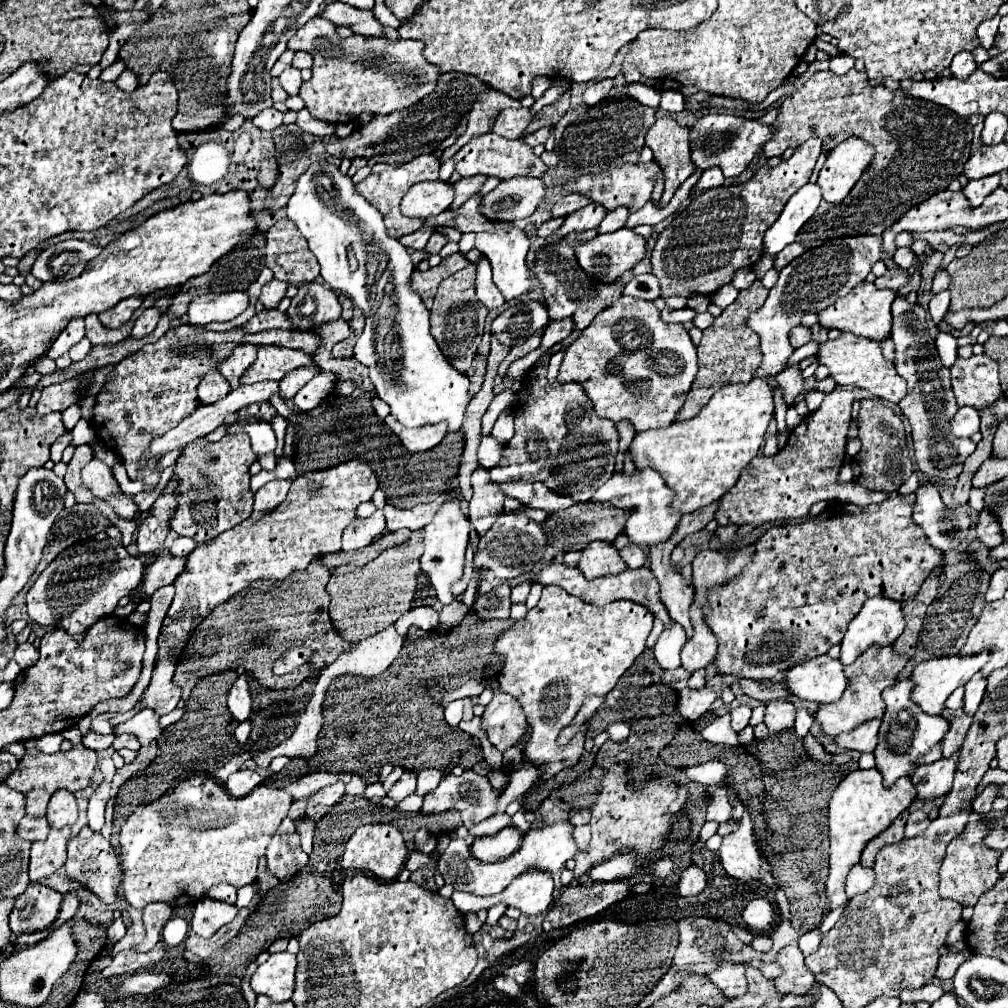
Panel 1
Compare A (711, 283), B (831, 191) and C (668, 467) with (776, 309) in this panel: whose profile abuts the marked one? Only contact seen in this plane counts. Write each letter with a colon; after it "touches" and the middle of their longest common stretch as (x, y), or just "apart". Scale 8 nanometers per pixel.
A: apart
B: apart
C: touches (760, 378)

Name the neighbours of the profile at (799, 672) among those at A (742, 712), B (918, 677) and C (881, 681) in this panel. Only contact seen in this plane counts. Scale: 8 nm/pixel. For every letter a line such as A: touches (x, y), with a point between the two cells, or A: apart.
A: apart
B: apart
C: touches (842, 692)

